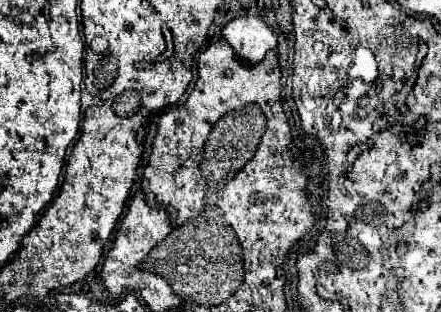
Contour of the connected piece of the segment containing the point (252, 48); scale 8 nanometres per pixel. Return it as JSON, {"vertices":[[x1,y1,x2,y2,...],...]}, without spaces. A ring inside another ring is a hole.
{"vertices":[[239,16,231,20,223,28,221,38,229,42,235,54,249,64,259,64,265,54,277,46,275,32,265,26,259,16]]}

